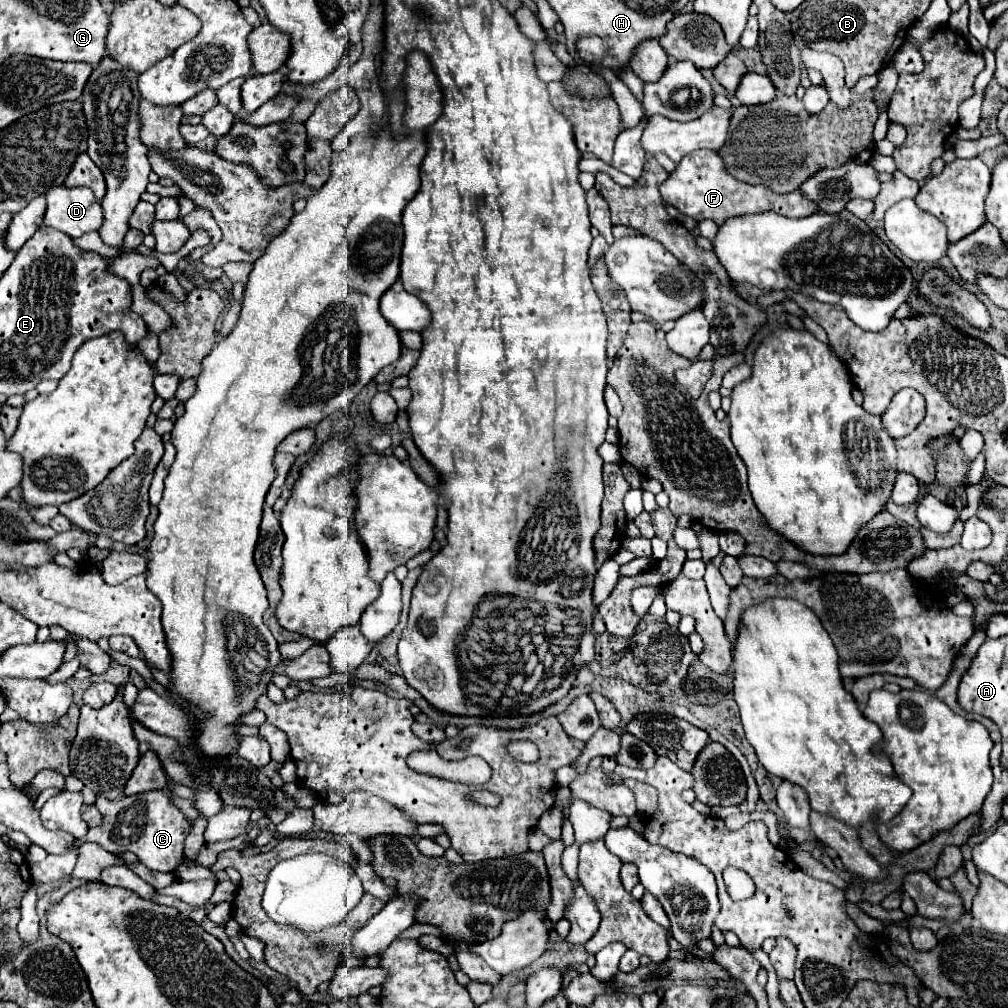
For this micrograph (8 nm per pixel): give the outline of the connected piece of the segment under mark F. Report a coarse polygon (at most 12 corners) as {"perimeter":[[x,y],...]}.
{"perimeter":[[695,151],[659,187],[695,221],[767,209],[807,217],[799,191],[773,195],[733,179],[715,151]]}

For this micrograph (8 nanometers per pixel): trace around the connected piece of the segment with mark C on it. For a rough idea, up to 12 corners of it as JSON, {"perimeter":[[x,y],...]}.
{"perimeter":[[167,791],[97,797],[85,841],[173,871],[191,831]]}

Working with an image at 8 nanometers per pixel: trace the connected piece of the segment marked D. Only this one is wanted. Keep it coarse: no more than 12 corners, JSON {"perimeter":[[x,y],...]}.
{"perimeter":[[87,187],[45,193],[45,225],[73,239],[101,227]]}

